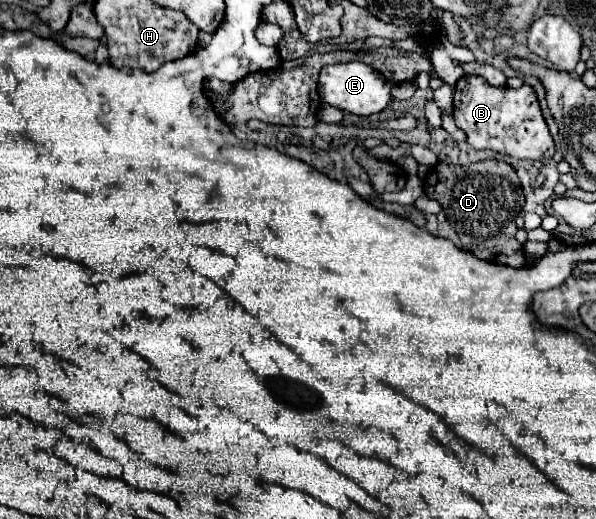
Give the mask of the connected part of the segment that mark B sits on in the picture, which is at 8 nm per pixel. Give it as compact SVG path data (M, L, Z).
M462 76L454 90L454 120L456 126L466 134L466 142L470 146L524 160L554 156L554 140L532 86L524 84L518 90L510 86L496 88L480 76Z

